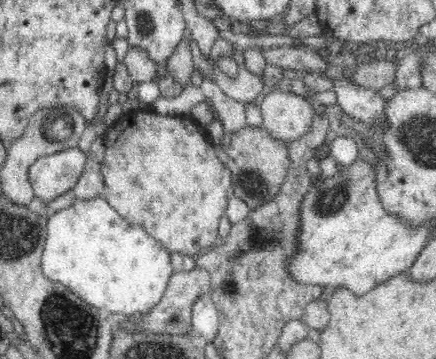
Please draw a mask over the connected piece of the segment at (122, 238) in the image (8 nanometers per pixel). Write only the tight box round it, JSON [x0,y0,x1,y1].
[42,196,174,317]

